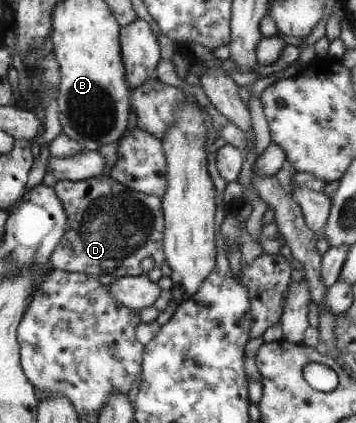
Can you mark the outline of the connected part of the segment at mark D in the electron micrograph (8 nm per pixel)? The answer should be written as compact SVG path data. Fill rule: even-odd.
M102 173L94 178L80 179L78 182L57 180L53 189L66 213L66 224L60 242L50 255L51 269L92 277L143 275L155 283L161 278L160 267L165 260L160 198L154 194L130 190ZM142 258L152 258L152 270L142 272Z

